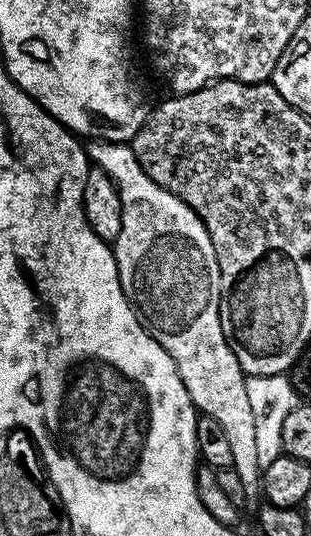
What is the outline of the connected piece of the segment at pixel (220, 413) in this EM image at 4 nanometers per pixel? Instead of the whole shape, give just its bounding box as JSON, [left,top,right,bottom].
[88,139,264,502]

